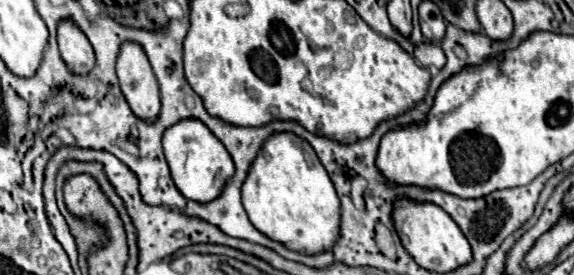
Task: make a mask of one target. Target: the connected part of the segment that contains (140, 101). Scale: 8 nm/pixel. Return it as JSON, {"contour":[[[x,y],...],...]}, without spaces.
{"contour":[[[124,41],[120,45],[116,73],[120,79],[120,89],[126,95],[134,115],[150,121],[156,119],[160,111],[158,81],[140,43]]]}

